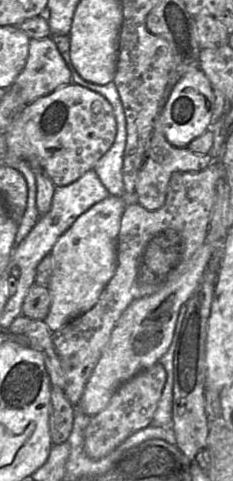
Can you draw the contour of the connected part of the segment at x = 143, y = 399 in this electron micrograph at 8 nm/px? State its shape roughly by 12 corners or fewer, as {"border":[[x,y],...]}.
{"border":[[157,362],[91,416],[85,454],[104,458],[151,425],[166,381]]}

